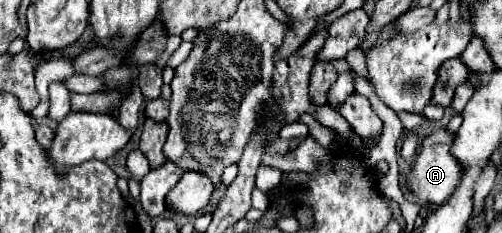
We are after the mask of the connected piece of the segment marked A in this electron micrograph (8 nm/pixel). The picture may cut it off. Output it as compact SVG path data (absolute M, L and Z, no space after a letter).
M439 129L435 133L431 133L429 137L423 139L421 145L421 153L417 155L409 175L405 175L405 183L409 185L409 189L415 193L415 197L419 201L427 201L427 203L435 203L435 205L443 205L457 189L461 177L463 177L463 165L451 155L451 145L455 141L455 135L449 129Z

